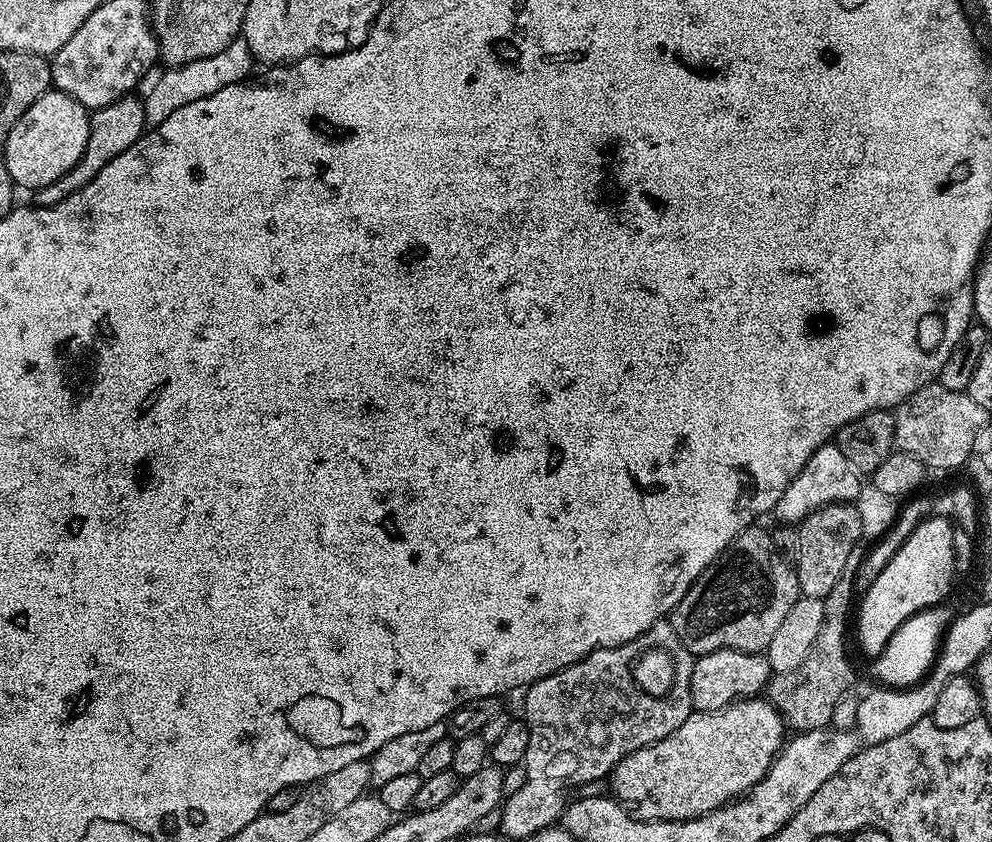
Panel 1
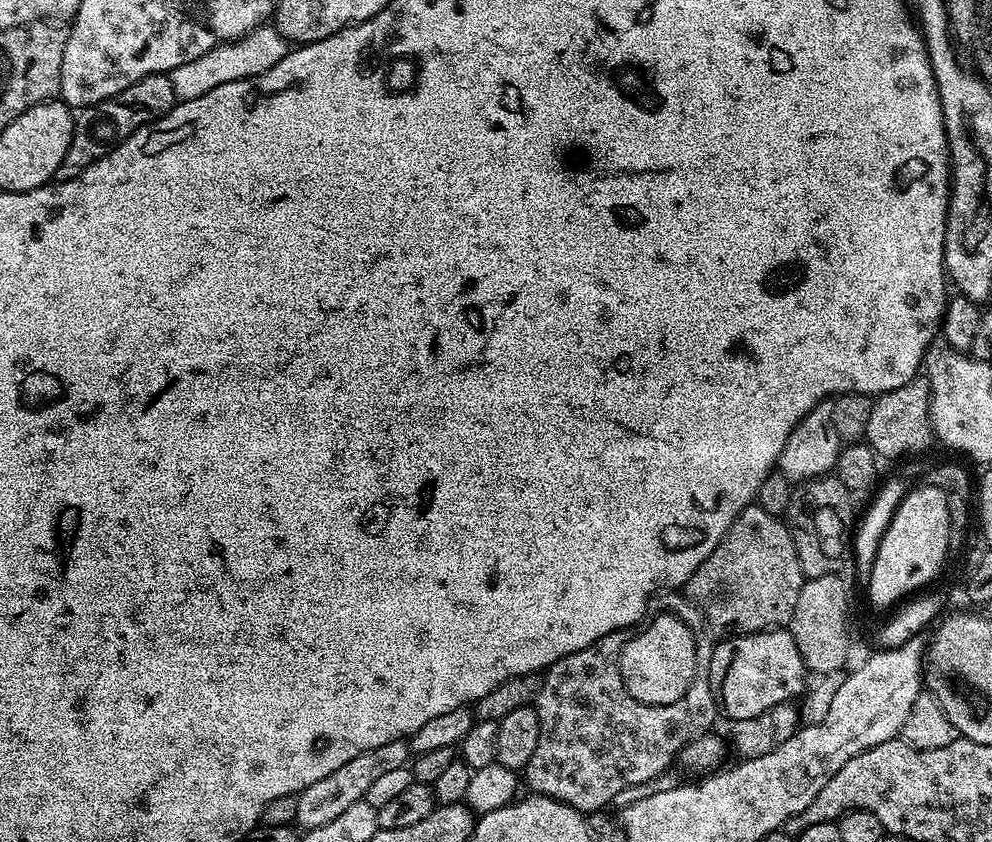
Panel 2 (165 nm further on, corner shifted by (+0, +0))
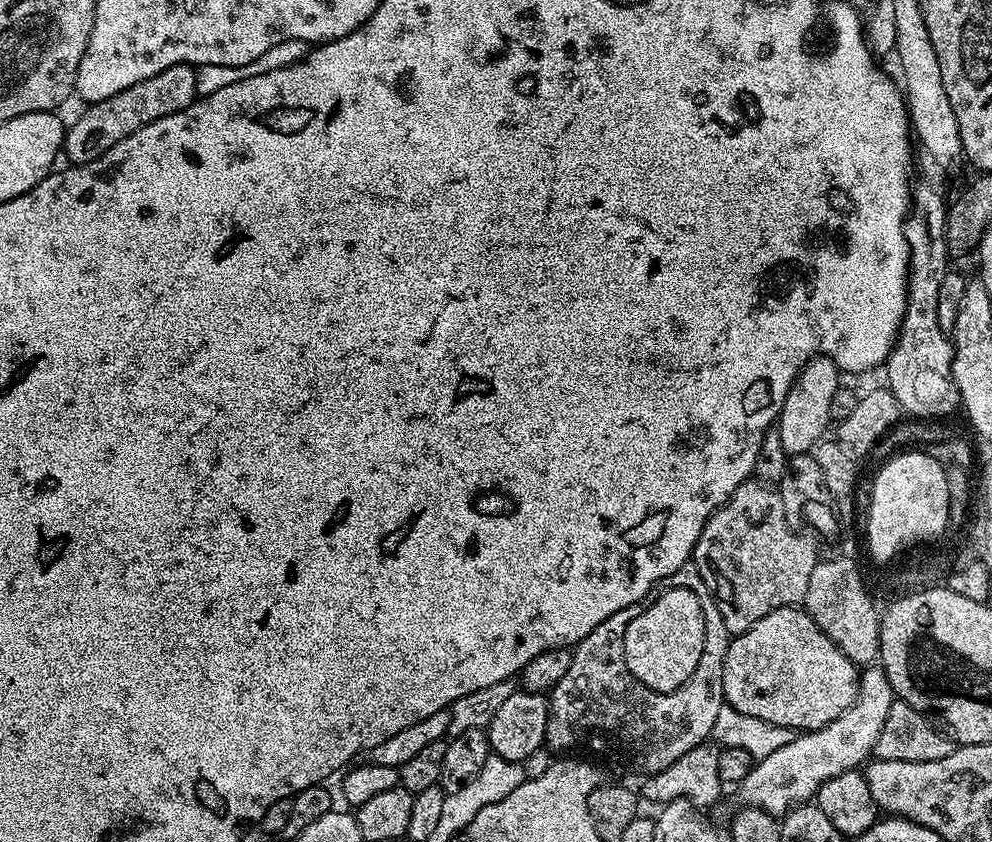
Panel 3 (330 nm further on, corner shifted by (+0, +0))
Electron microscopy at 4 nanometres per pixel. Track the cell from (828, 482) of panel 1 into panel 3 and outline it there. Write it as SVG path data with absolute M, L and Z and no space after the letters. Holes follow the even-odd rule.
M817 358L804 367L792 383L778 421L782 446L789 457L811 453L825 439L824 431L827 430L828 424L830 428L830 402L834 398L834 390L842 387L840 379L842 373L831 360Z

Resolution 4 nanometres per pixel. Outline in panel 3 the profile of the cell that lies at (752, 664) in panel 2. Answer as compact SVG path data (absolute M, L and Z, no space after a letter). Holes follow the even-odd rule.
M803 607L779 608L766 618L754 622L750 630L733 635L728 649L722 652L724 665L722 686L726 704L742 714L753 715L780 727L813 732L826 726L837 714L852 703L858 683L857 665L846 658L830 638L826 638Z

